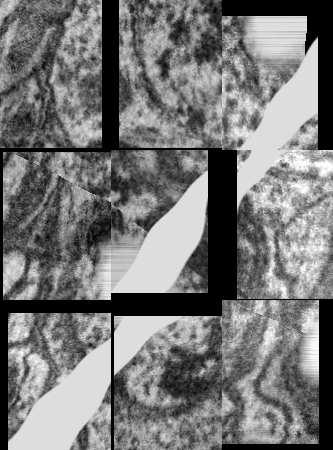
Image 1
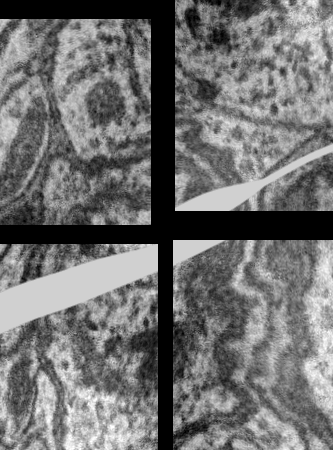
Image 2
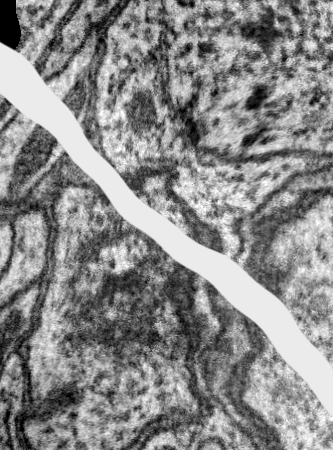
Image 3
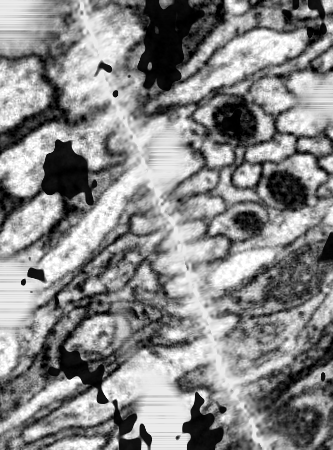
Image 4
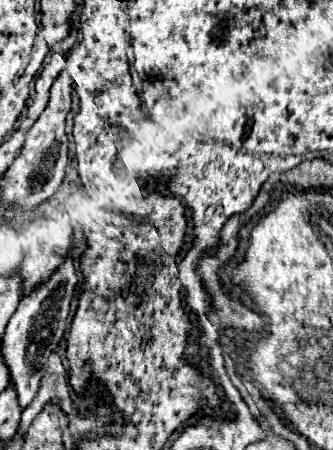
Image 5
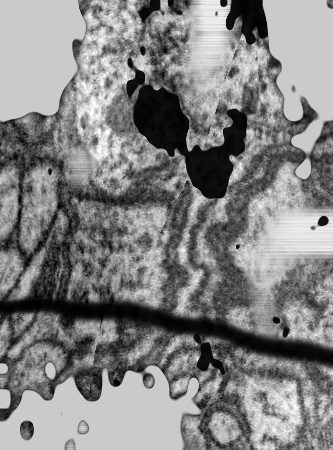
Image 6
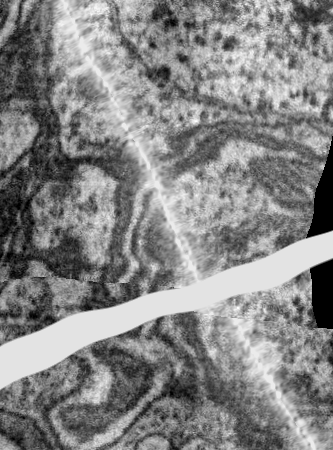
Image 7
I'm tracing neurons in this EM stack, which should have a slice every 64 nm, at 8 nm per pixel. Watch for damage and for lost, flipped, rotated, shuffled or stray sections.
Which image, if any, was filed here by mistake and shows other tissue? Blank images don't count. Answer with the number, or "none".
4

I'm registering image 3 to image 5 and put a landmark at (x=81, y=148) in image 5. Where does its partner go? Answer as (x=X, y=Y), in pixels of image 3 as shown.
(x=104, y=97)

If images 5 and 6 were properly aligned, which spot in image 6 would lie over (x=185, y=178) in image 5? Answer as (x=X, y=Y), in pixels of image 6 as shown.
(x=173, y=170)

